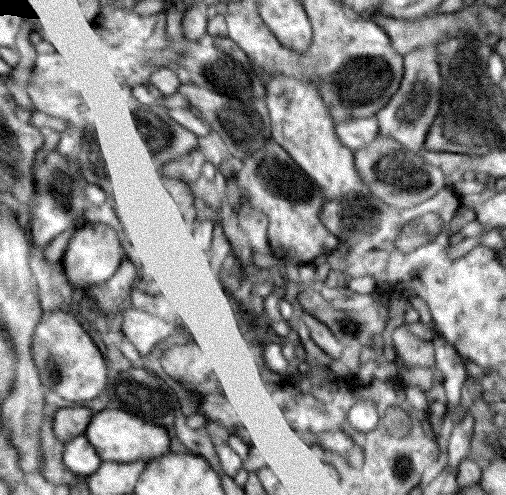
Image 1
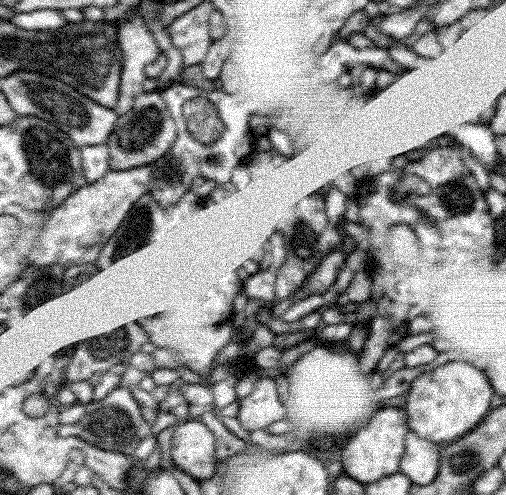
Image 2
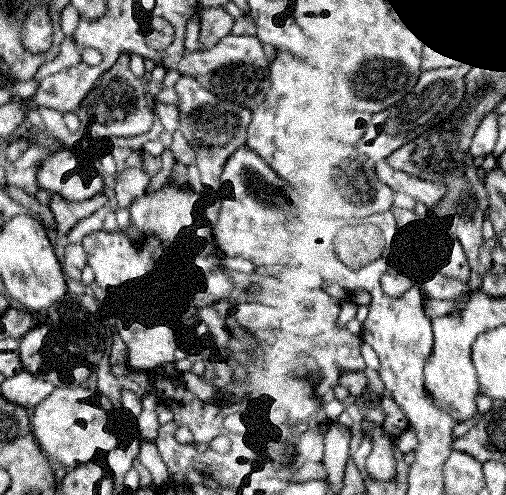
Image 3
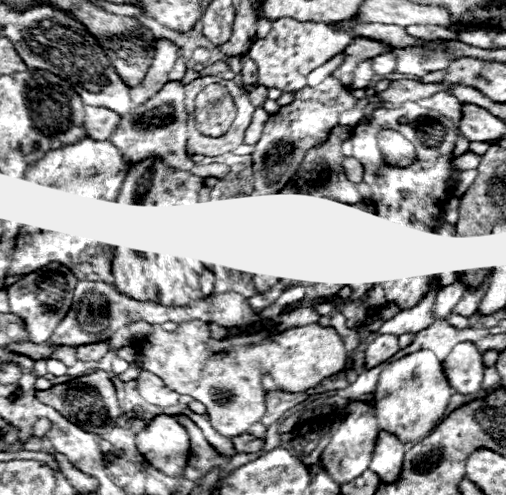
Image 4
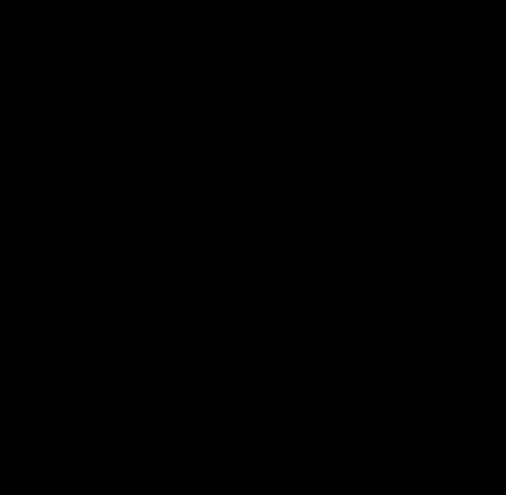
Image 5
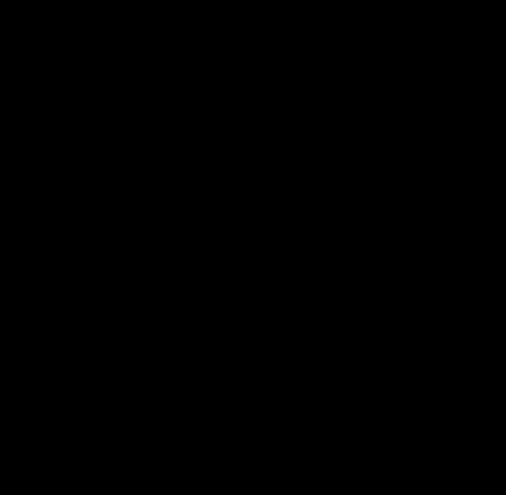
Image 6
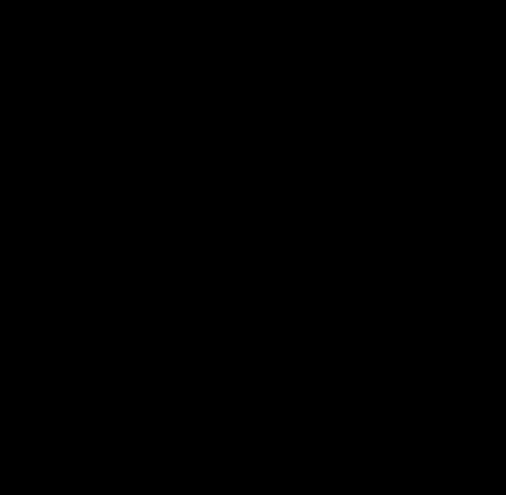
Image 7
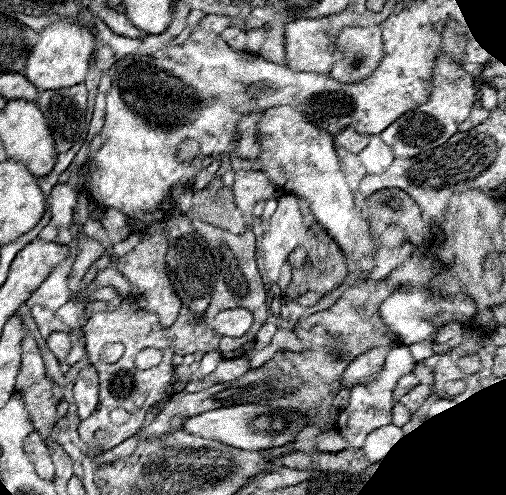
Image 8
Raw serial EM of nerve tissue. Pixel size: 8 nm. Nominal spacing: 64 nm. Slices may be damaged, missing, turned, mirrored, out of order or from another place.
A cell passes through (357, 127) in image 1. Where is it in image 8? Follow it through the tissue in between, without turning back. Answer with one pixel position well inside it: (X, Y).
(376, 158)

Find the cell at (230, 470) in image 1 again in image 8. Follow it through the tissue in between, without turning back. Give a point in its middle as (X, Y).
(63, 199)

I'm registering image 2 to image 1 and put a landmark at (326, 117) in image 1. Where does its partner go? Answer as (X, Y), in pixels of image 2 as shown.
(79, 196)

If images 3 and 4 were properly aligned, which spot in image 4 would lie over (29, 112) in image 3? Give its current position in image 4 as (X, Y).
(110, 483)

